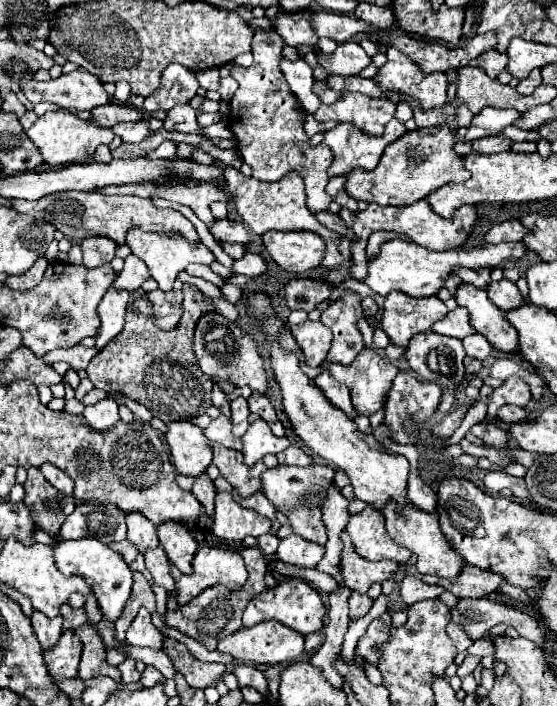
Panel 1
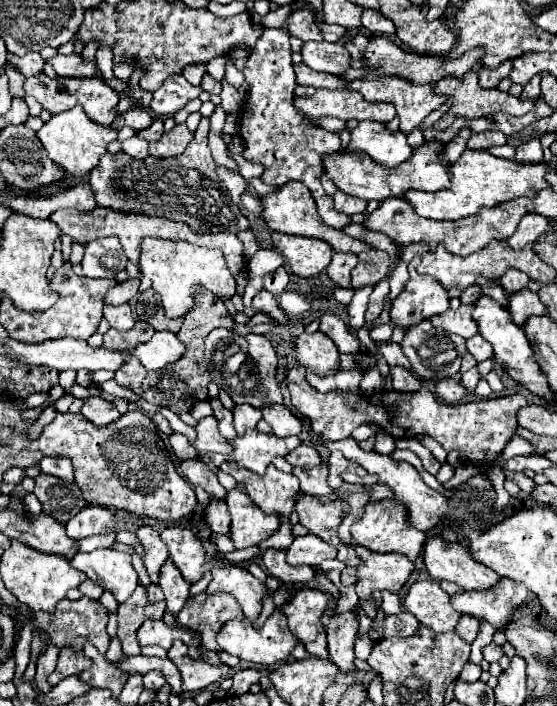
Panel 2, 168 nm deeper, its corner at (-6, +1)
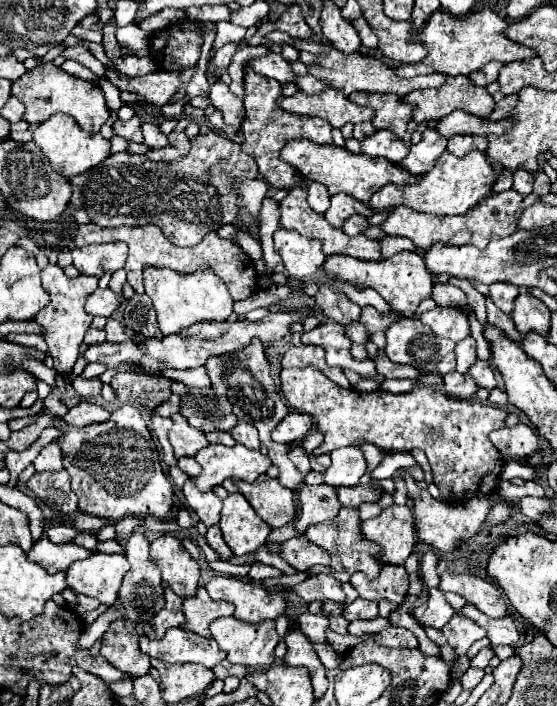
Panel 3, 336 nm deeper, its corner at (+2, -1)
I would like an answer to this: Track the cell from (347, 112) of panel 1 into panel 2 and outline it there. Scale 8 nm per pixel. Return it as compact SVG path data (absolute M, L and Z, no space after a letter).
M316 90L310 98L294 98L296 110L308 116L336 116L340 120L376 120L388 124L396 110L392 104L368 102L360 92L338 92L338 90Z

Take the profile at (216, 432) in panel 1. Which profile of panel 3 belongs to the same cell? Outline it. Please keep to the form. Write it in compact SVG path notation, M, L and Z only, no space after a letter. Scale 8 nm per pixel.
M174 414L172 416L172 428L168 432L168 440L174 448L174 456L182 458L182 456L196 456L196 452L200 448L208 446L208 440L204 436L204 432L190 428L188 422L184 420L184 416Z

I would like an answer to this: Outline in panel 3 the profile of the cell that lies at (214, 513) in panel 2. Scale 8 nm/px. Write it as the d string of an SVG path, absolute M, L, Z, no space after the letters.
M210 526L210 528L208 528L208 532L206 532L206 542L208 542L208 546L218 554L220 560L230 560L230 558L232 558L232 552L230 552L228 546L224 544L222 532L220 532L218 526Z

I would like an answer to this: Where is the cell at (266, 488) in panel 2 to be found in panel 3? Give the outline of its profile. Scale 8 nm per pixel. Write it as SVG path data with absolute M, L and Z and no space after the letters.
M260 476L256 482L242 482L238 480L236 486L244 494L244 498L250 502L250 506L256 510L256 514L270 526L280 528L296 516L296 504L292 490L278 484L278 480L272 480L268 476Z

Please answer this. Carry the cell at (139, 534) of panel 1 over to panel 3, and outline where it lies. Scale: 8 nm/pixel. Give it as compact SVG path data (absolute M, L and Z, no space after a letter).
M134 532L126 546L124 546L124 554L130 562L130 570L128 574L124 574L120 592L118 592L118 600L124 606L124 618L126 620L134 620L148 624L152 620L152 616L156 616L156 612L160 612L164 608L164 588L162 588L162 580L160 580L160 570L150 562L150 554L148 554L148 546L150 542L146 540L146 536L142 532Z

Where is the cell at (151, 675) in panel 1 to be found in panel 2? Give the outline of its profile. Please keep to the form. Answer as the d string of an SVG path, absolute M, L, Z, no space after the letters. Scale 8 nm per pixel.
M152 670L152 672L148 672L148 674L144 676L144 686L146 686L146 688L160 688L160 686L164 686L164 684L166 684L166 680L164 680L162 672L158 672L158 670Z

